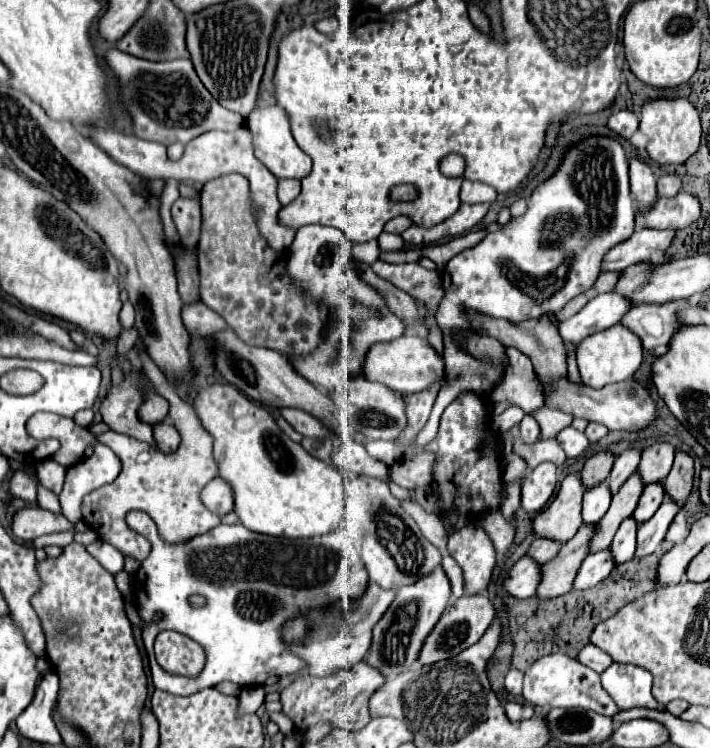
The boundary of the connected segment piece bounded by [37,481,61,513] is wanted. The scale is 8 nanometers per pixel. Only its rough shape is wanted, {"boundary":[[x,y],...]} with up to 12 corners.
{"boundary":[[37,481],[37,501],[47,511],[59,511],[59,499]]}

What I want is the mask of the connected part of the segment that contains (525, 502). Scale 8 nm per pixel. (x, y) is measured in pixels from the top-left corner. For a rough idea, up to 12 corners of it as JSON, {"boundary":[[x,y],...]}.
{"boundary":[[541,463],[521,485],[521,507],[539,513],[557,485],[557,467]]}

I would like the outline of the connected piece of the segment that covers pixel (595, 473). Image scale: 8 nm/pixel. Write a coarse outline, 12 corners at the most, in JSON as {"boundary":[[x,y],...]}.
{"boundary":[[597,453],[585,461],[583,487],[591,489],[609,477],[611,453]]}

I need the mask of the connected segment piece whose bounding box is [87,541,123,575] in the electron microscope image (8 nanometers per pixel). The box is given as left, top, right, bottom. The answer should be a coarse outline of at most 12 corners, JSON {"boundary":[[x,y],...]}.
{"boundary":[[103,541],[87,551],[111,573],[123,569],[123,557]]}

